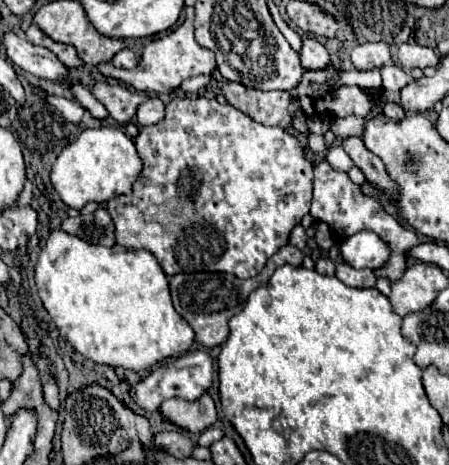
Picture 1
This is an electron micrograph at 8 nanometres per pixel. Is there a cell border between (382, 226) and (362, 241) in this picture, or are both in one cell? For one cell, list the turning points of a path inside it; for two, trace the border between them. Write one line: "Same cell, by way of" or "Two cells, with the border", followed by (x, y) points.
Two cells, with the border (339, 243), (342, 243), (343, 239), (352, 236), (352, 233), (368, 230), (375, 232), (383, 240), (391, 251), (390, 255)

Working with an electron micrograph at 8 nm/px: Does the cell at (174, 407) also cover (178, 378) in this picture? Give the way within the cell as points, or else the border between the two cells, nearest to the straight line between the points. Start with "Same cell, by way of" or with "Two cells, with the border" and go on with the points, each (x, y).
Two cells, with the border (159, 409), (159, 406), (169, 398), (183, 397), (183, 400), (193, 401), (207, 393)

